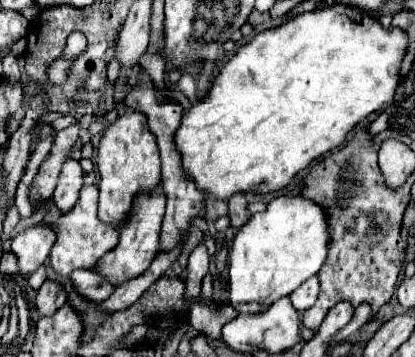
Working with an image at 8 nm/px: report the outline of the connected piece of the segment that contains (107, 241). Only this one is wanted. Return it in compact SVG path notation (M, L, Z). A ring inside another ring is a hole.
M83 186L77 204L53 226L57 242L51 248L51 266L61 276L69 276L75 268L95 268L99 258L119 242L119 228L113 224L107 226L97 216L97 186Z

